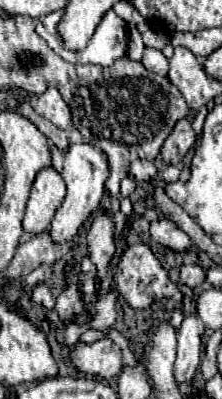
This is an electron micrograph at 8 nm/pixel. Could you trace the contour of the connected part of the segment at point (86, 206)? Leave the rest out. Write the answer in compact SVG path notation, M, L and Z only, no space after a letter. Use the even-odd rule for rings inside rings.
M81 143L81 145L69 145L65 153L65 169L63 169L63 181L67 185L67 195L63 205L57 209L53 221L51 221L51 237L59 243L71 239L79 227L85 223L85 219L99 207L103 199L103 183L109 177L109 165L107 157L103 151L99 151L91 143Z

